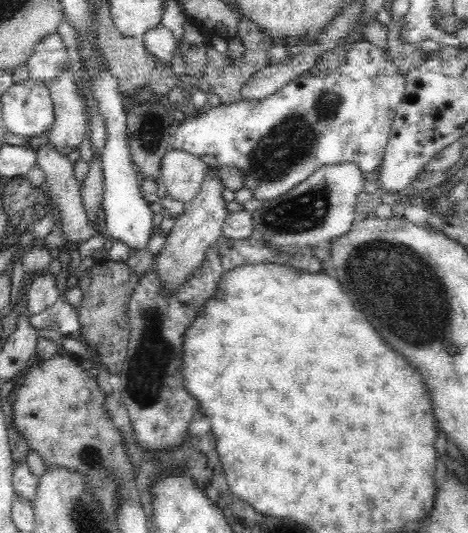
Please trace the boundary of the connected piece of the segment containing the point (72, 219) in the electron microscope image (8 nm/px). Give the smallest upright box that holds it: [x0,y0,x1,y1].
[29,142,95,243]

